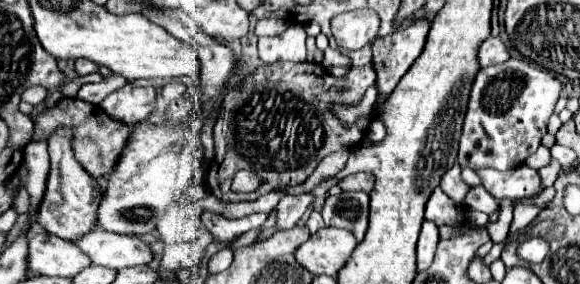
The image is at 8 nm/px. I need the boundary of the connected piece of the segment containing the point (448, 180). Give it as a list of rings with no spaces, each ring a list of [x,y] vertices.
[[[455,164],[455,166],[441,178],[441,190],[443,190],[449,198],[453,198],[457,204],[463,202],[465,194],[469,192],[469,186],[461,180],[461,168],[459,168],[459,164]]]

